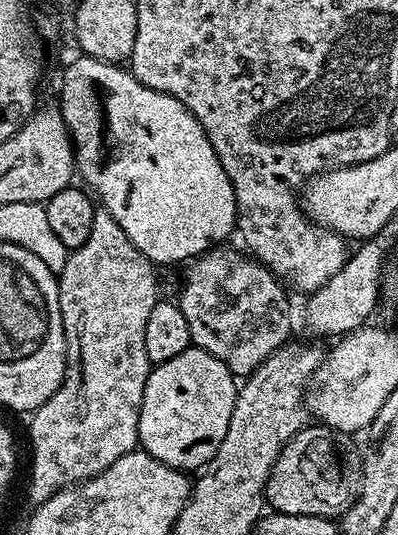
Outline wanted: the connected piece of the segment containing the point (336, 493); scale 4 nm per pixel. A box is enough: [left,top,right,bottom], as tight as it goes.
[266,425,362,517]

